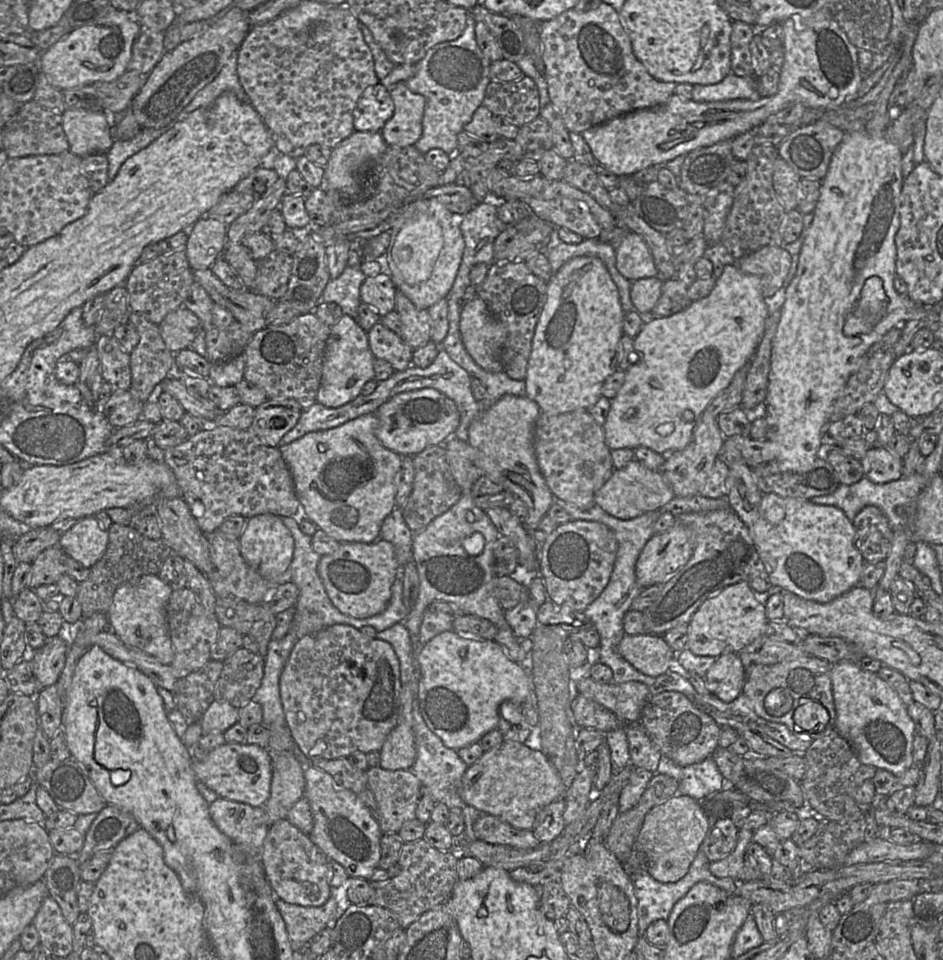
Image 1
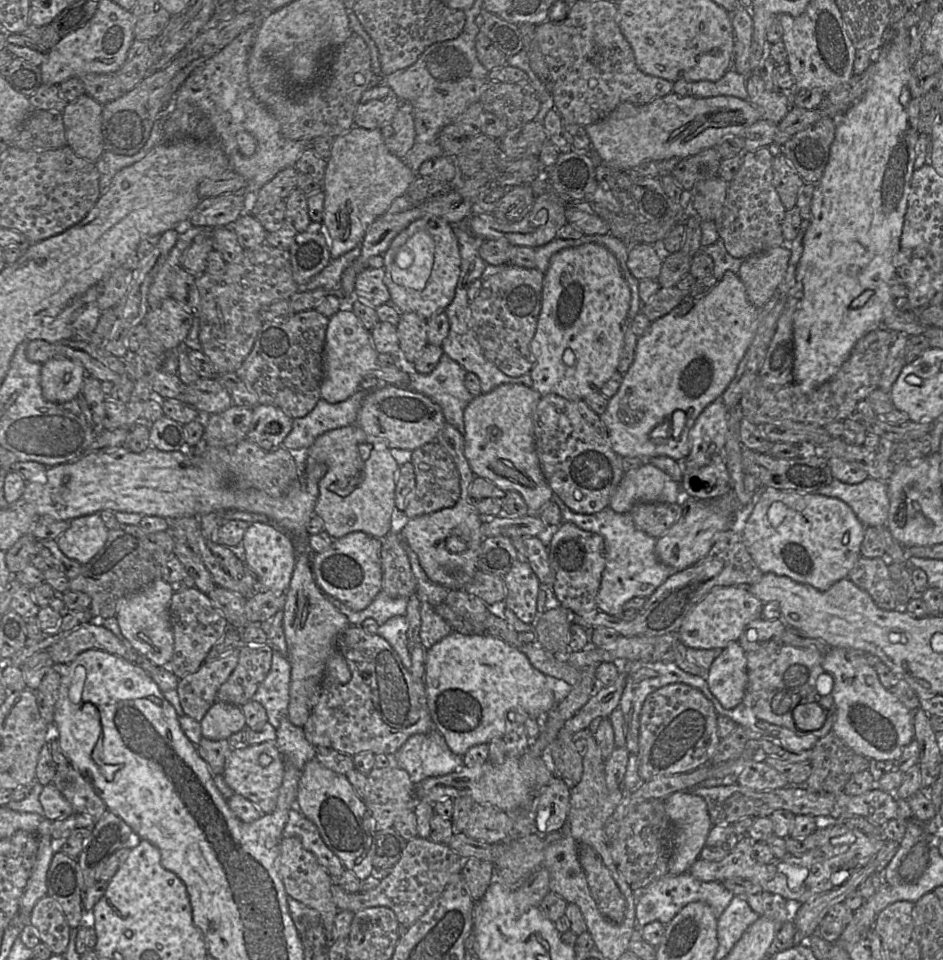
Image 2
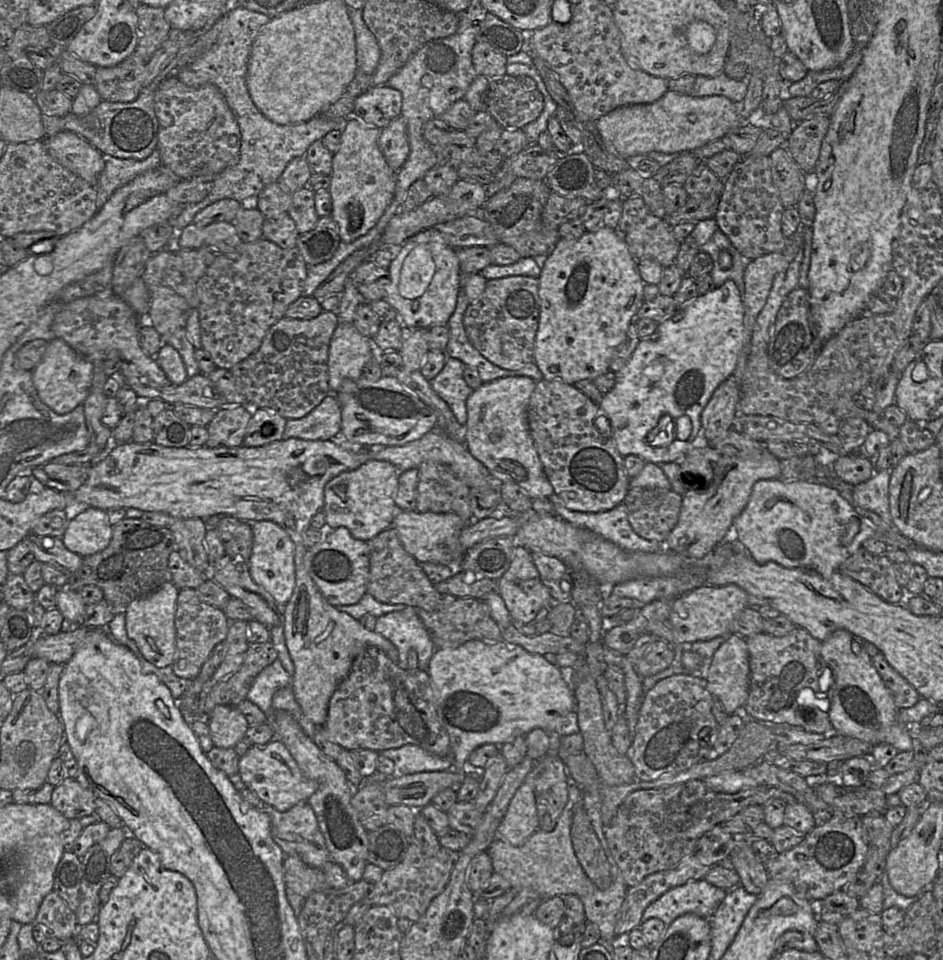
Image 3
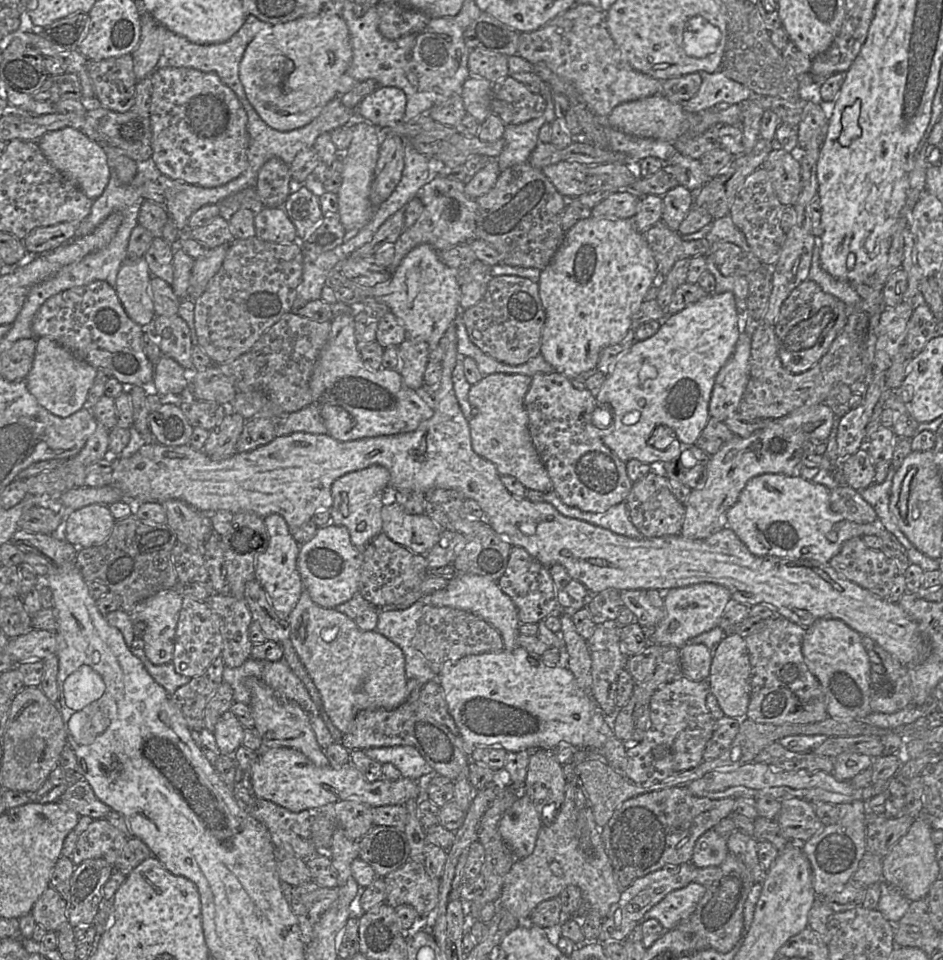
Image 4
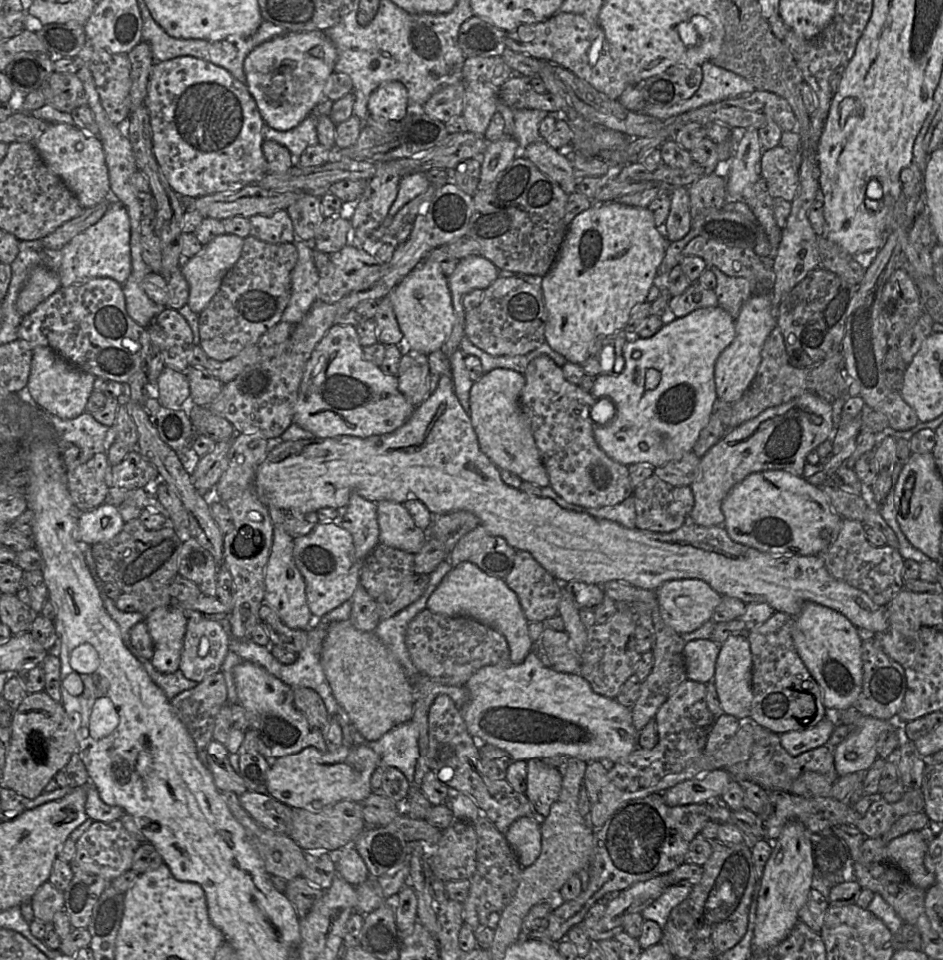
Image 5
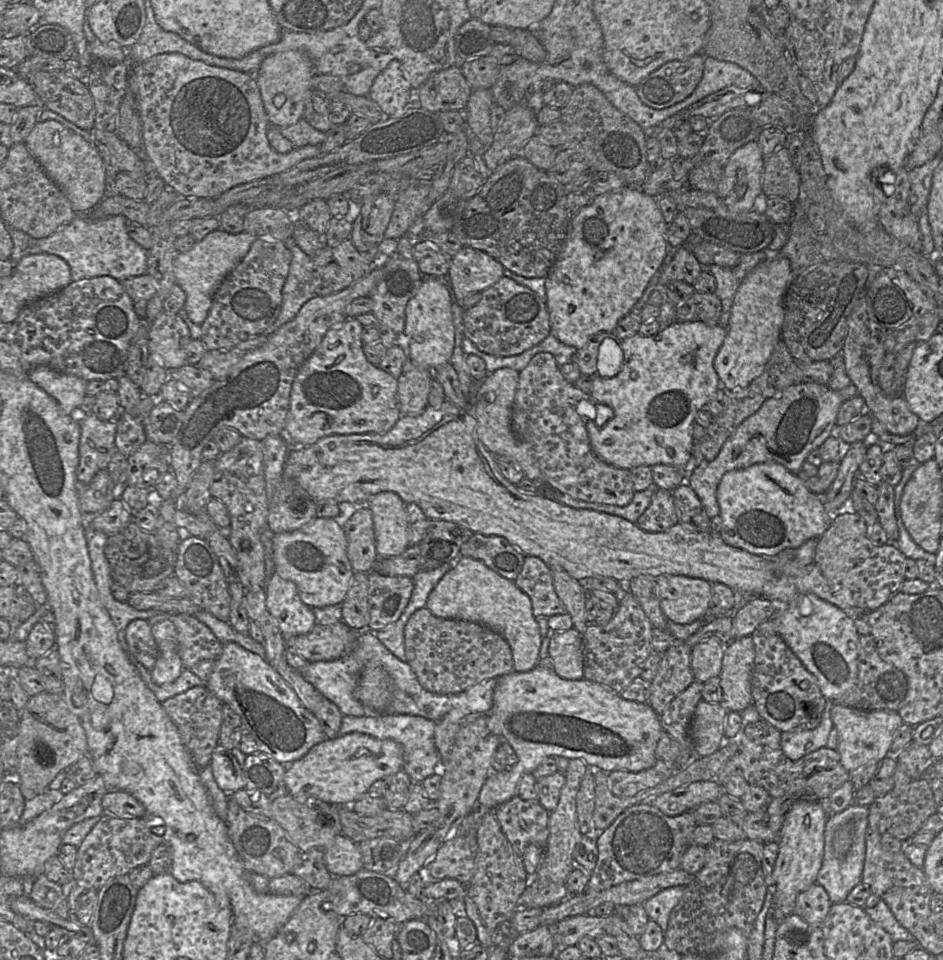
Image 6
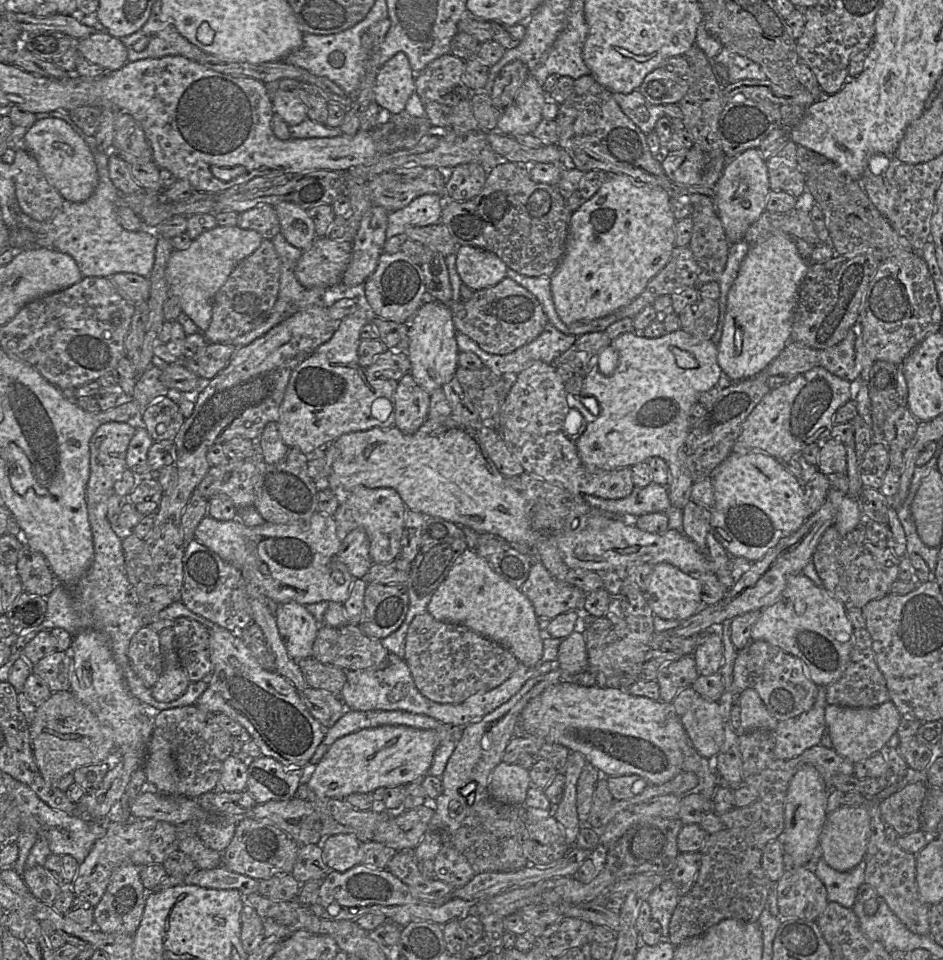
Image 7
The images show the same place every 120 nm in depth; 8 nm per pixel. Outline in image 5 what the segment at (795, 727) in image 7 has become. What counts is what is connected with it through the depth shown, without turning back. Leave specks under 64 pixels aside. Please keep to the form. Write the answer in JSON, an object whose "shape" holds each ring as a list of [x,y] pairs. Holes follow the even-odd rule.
{"shape":[[[826,709],[825,717],[815,727],[806,731],[791,731],[780,734],[780,743],[791,756],[798,756],[824,746],[836,724],[833,713]]]}

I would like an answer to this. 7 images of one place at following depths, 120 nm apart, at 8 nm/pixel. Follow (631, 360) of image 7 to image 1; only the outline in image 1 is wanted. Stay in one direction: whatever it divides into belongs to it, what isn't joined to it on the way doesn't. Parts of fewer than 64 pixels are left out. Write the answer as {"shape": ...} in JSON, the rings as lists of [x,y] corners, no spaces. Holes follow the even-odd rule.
{"shape":[[[726,265],[723,269],[722,275],[716,279],[715,286],[707,297],[698,301],[691,301],[689,306],[687,306],[684,310],[668,317],[645,317],[645,323],[641,331],[634,338],[634,350],[638,355],[638,361],[631,365],[625,372],[625,382],[618,391],[616,397],[611,400],[611,408],[605,424],[603,425],[605,442],[609,449],[616,450],[621,448],[629,448],[634,450],[638,447],[646,447],[663,455],[666,459],[673,452],[685,449],[692,439],[698,420],[703,415],[710,402],[722,390],[729,386],[735,373],[752,359],[761,341],[765,329],[766,319],[769,314],[770,302],[766,300],[762,294],[762,283],[760,277],[742,272],[738,265]],[[652,379],[658,380],[661,384],[661,388],[653,388],[650,385],[650,381]],[[685,410],[691,410],[694,413],[695,418],[693,421],[686,422],[683,419],[683,412]],[[667,423],[672,423],[674,425],[674,430],[670,434],[663,436],[657,432],[657,429],[659,426]]]}

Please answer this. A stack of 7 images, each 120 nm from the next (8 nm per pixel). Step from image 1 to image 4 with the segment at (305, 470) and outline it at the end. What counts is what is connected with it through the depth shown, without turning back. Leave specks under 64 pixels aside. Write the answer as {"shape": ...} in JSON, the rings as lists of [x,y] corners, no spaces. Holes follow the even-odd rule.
{"shape":[[[372,465],[341,476],[331,486],[333,497],[333,506],[330,509],[331,523],[337,526],[345,526],[349,530],[352,544],[357,548],[364,549],[371,540],[382,532],[383,520],[381,511],[386,505],[389,482],[390,472],[381,465]],[[342,493],[346,493],[348,498],[349,514],[346,517],[342,515],[340,510]],[[361,522],[366,523],[366,528],[364,531],[359,532],[357,526]]]}

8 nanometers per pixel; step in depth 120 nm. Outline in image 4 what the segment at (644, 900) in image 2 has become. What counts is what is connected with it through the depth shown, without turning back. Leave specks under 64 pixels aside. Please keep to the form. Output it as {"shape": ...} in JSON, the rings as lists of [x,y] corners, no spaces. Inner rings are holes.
{"shape":[[[696,882],[673,890],[644,914],[642,923],[649,919],[656,919],[664,931],[675,928],[695,911],[705,891],[706,887]]]}

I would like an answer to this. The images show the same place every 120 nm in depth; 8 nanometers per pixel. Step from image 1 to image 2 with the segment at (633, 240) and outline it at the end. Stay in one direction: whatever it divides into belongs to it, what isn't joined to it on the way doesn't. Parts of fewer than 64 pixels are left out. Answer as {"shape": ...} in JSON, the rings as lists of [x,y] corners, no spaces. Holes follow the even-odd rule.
{"shape":[[[636,243],[629,248],[627,266],[638,280],[657,280],[662,263],[662,259],[658,256],[652,244]]]}

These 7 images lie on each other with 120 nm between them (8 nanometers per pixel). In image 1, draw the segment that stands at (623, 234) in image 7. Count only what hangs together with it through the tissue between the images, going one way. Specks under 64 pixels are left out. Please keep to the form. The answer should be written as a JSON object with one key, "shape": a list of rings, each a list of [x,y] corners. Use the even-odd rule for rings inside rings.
{"shape":[[[578,256],[563,264],[547,282],[546,301],[535,328],[524,379],[526,396],[535,401],[542,412],[552,415],[595,405],[603,395],[602,388],[607,378],[619,370],[624,315],[618,288],[600,258]]]}

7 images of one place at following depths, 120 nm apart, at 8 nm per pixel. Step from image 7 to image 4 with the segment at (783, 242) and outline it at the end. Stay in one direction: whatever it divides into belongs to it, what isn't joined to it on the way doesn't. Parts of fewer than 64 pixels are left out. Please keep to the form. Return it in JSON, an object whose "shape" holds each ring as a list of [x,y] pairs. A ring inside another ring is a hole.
{"shape":[[[751,328],[741,331],[735,350],[718,372],[709,403],[709,415],[721,422],[738,411],[750,375]]]}

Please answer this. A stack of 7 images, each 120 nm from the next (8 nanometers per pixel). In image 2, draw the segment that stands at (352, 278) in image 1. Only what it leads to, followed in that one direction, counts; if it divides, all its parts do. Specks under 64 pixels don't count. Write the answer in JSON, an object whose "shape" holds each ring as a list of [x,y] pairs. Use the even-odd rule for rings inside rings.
{"shape":[[[360,246],[345,253],[344,255],[331,259],[330,263],[306,285],[299,287],[298,291],[313,291],[317,288],[324,289],[328,294],[342,297],[342,274],[353,261],[361,254]]]}

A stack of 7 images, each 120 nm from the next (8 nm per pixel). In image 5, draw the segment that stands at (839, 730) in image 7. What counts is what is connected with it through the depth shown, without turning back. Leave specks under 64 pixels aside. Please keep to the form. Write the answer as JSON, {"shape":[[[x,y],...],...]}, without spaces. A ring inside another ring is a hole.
{"shape":[[[854,707],[834,712],[837,724],[849,728],[845,739],[834,750],[834,764],[839,777],[866,772],[878,758],[877,741],[888,730],[894,730],[889,720],[859,713]]]}

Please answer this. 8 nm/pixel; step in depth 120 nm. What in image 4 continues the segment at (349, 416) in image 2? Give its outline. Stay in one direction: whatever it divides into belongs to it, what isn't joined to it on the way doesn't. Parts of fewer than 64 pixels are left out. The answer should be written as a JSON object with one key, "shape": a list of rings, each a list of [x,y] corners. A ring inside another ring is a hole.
{"shape":[[[310,404],[300,411],[288,414],[282,422],[277,423],[275,436],[285,436],[294,432],[310,434],[327,433],[317,404]]]}

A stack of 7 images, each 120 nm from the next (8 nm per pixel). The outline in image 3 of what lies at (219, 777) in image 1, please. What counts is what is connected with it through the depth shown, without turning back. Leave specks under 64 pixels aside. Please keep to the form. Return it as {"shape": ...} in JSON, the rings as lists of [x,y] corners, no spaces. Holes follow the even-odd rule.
{"shape":[[[272,739],[263,746],[252,745],[239,758],[240,775],[245,787],[254,792],[262,803],[285,812],[308,798],[318,789],[318,782],[305,778],[282,742]]]}

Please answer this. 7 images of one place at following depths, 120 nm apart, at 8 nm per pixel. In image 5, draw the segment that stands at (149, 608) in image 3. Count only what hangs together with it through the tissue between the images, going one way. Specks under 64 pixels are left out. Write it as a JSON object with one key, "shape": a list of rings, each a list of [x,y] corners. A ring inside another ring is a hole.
{"shape":[[[176,605],[161,606],[144,619],[154,644],[153,667],[164,674],[179,669],[187,618]]]}

